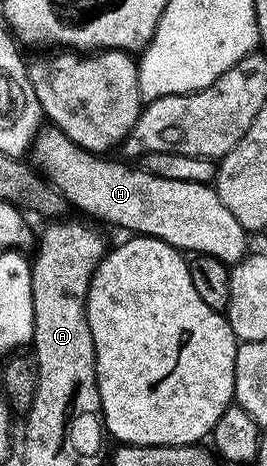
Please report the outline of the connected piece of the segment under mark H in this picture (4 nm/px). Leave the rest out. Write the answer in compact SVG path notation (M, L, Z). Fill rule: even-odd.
M51 125L39 130L32 147L33 165L51 178L46 177L71 207L74 205L110 226L123 226L131 230L131 235L159 238L187 255L211 254L231 268L248 257L248 233L224 206L213 185L164 180L149 174L145 168L133 170L125 166L130 165L125 161L106 161L110 160L81 150L68 140L68 136L64 136L64 132Z

